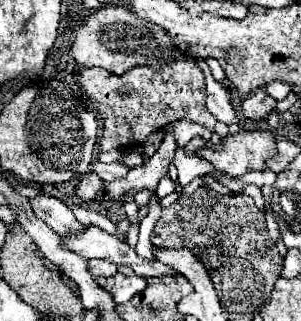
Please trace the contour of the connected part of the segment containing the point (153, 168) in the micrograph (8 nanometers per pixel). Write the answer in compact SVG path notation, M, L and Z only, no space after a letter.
M172 129L164 131L164 141L160 145L160 149L146 161L146 165L134 167L130 169L130 175L122 181L112 181L108 183L104 189L110 197L124 197L124 193L128 191L142 191L142 189L156 189L156 183L162 177L168 177L168 167L174 161L174 153L176 153L176 139Z

